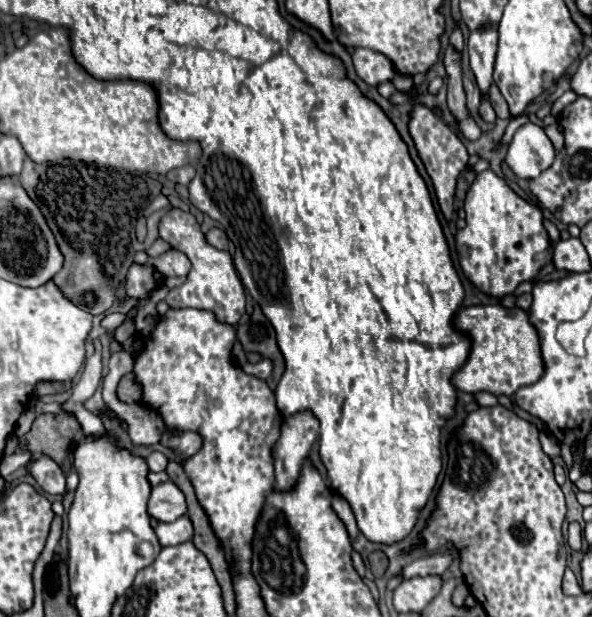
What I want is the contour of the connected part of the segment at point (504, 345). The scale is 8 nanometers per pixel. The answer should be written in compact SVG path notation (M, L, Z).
M475 305L461 309L455 317L459 331L465 331L473 339L473 347L467 363L453 375L453 385L459 391L479 393L489 391L493 395L513 395L519 387L533 385L543 375L543 357L539 349L537 329L531 325L527 311L521 307L505 309L503 305Z

